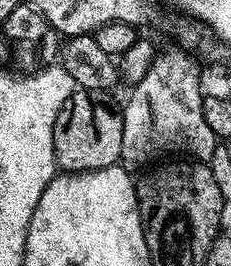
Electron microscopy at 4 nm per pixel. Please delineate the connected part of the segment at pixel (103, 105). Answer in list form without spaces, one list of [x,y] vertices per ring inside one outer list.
[[[76,88],[75,93],[69,95],[69,99],[65,99],[65,107],[61,107],[61,111],[57,115],[57,123],[53,123],[55,164],[62,172],[84,173],[120,164],[123,111],[118,104],[115,106],[115,101],[111,96],[110,92]]]

